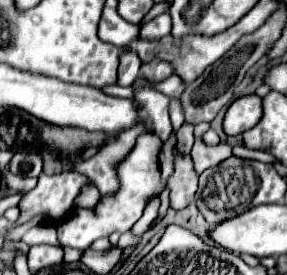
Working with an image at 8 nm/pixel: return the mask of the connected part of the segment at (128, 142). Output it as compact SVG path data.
M139 129L125 131L117 137L117 141L109 141L97 155L83 161L77 171L87 173L91 181L95 181L95 187L99 189L101 197L115 195L121 187L117 167L125 161L125 157L133 151L135 139L139 135Z

